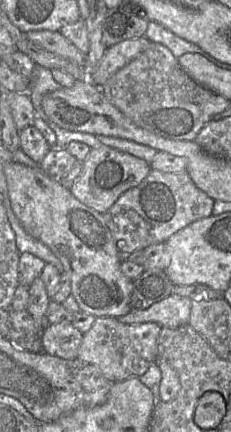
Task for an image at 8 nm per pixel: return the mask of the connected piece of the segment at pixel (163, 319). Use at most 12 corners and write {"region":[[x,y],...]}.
{"region":[[171,295],[119,317],[125,324],[188,324],[192,299]]}

